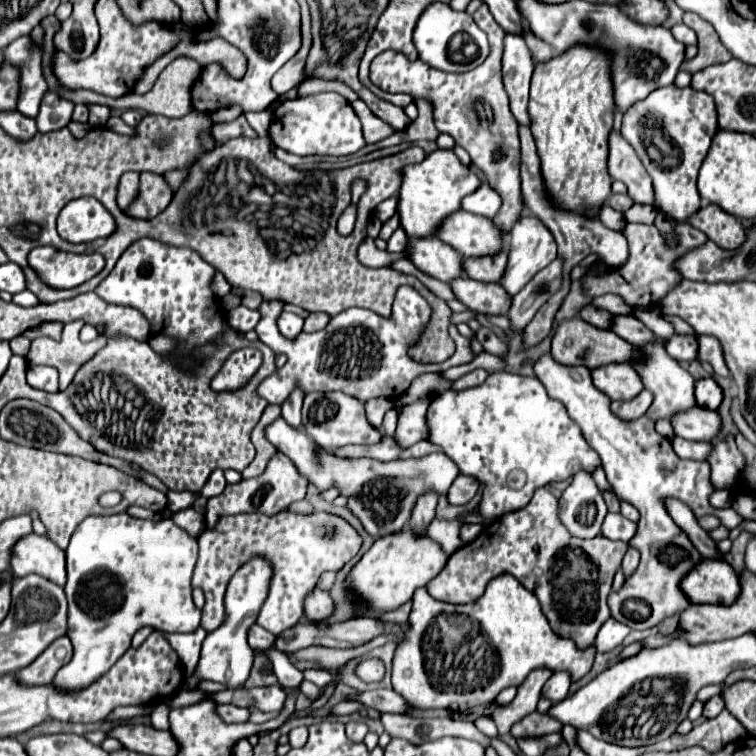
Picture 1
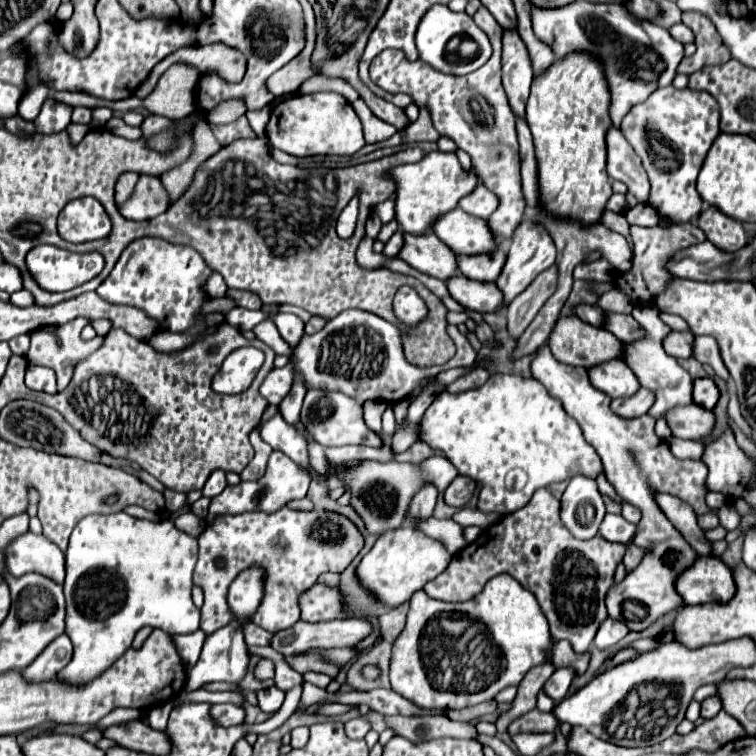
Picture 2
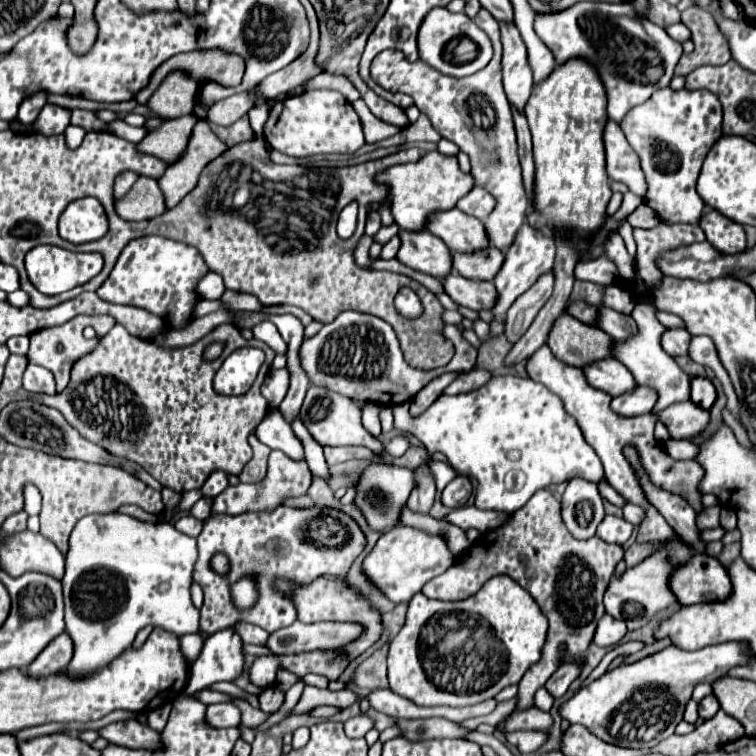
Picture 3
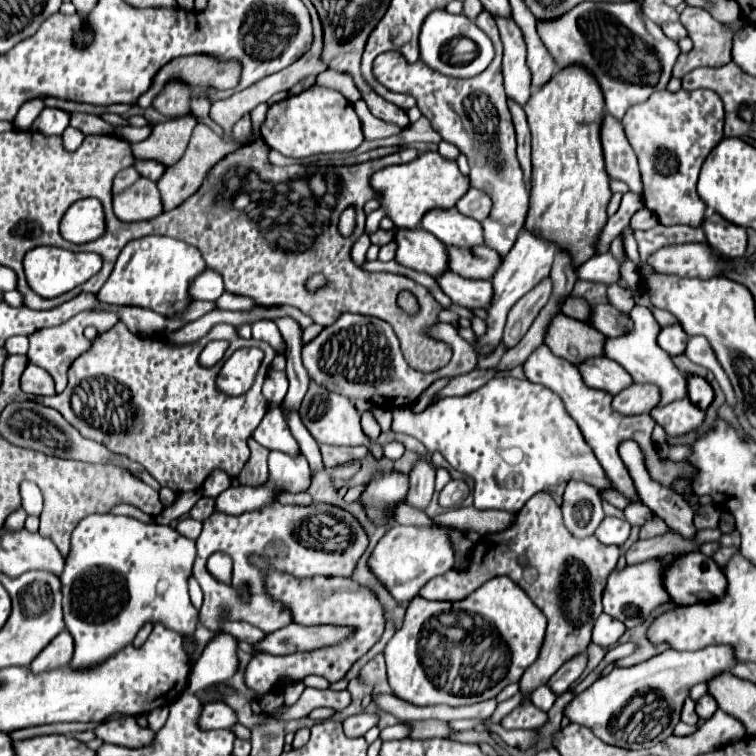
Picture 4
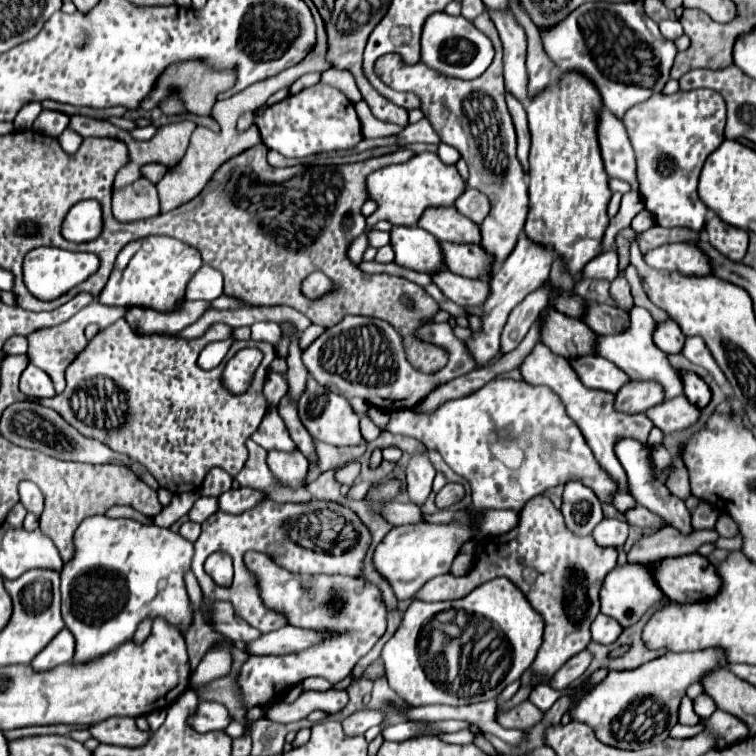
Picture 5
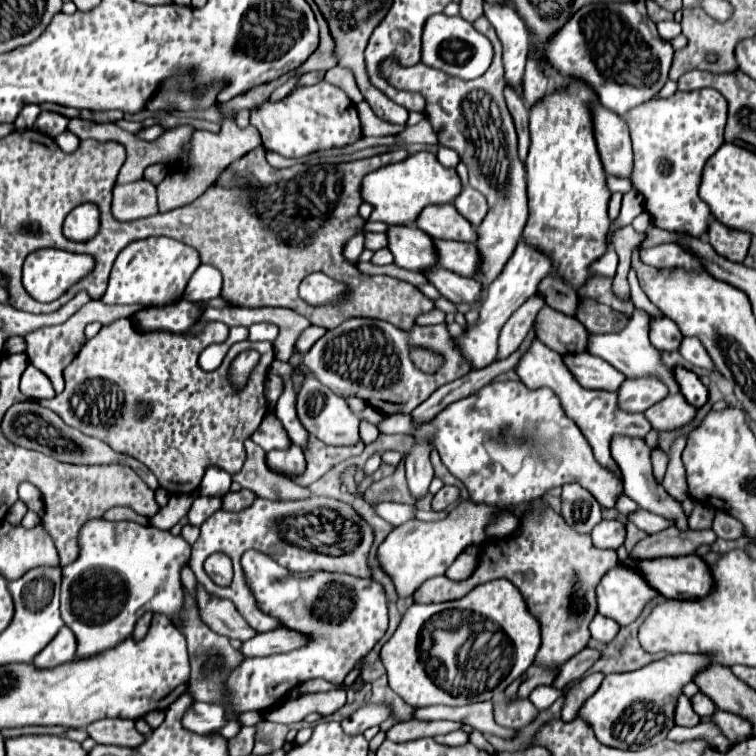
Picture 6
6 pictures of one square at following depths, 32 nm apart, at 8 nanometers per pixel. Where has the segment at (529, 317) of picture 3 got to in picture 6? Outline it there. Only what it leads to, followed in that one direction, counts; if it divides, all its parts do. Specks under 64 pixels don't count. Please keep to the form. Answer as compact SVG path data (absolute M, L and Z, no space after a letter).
M532 294L504 324L502 332L500 332L500 340L498 340L498 360L510 356L520 342L526 338L528 330L534 326L534 318L538 314L538 310L542 310L544 306L544 298L542 294Z

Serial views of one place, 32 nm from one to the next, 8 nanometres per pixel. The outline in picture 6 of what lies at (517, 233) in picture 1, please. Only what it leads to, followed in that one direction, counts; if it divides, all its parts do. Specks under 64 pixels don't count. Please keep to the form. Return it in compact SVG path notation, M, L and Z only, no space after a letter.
M524 240L518 242L514 254L510 256L510 262L506 262L506 266L502 268L498 278L486 290L484 304L480 306L478 324L476 326L468 324L466 326L466 334L462 338L456 338L462 354L466 356L468 362L472 362L472 368L484 368L484 366L488 366L488 364L492 364L496 360L496 354L498 354L498 336L500 336L502 326L506 324L510 314L530 294L536 294L534 290L538 290L538 282L542 282L542 278L546 278L550 274L550 268L552 268L550 256L542 254L542 250L534 250L534 246L528 246Z

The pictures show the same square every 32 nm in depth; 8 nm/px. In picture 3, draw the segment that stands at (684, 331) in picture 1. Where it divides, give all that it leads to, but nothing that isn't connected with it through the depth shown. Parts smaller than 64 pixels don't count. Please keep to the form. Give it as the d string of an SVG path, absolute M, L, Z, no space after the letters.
M658 312L658 320L668 328L684 328L684 322L670 312Z

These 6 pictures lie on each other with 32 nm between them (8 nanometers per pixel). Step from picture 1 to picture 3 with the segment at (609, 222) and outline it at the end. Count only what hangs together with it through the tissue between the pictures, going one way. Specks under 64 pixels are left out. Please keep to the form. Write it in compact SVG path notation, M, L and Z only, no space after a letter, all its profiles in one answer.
M624 222L618 229L618 233L623 237L624 242L626 242L626 248L628 248L628 252L634 256L636 254L636 244L634 244L633 238L633 228L628 222Z

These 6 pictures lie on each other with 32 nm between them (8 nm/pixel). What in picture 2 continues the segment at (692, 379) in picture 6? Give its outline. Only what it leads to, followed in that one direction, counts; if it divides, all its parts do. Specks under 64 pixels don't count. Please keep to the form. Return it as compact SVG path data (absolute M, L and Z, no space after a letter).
M698 378L698 380L694 380L692 396L694 396L694 404L698 404L706 410L714 410L714 406L720 400L720 390L712 378Z

